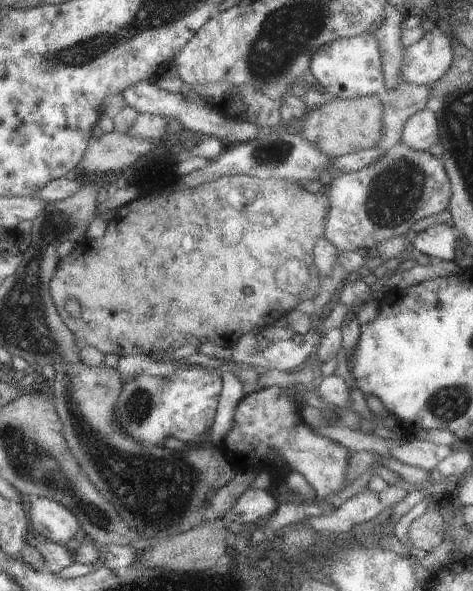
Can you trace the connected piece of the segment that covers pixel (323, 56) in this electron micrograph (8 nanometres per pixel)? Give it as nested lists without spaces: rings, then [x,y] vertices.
[[[362,33],[322,44],[314,50],[308,62],[308,73],[331,98],[350,98],[374,95],[382,86],[381,58],[373,33]]]

